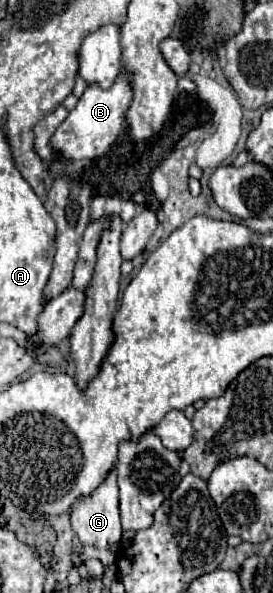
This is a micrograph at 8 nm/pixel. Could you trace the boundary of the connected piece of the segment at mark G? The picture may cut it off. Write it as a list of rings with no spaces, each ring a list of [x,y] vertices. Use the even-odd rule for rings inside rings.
[[[112,468],[102,484],[96,488],[96,492],[88,494],[88,496],[80,496],[72,510],[72,528],[76,532],[76,536],[80,538],[80,542],[84,546],[98,546],[104,548],[108,544],[114,544],[122,538],[122,528],[120,528],[120,510],[118,510],[118,484],[116,484],[116,468]]]

